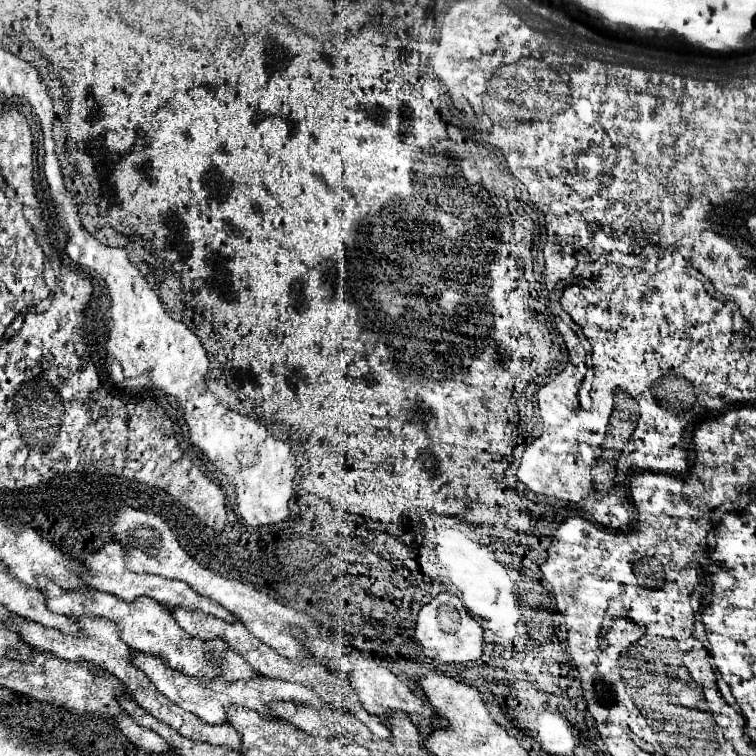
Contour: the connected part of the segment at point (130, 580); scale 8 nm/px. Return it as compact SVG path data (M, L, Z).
M108 543L104 545L100 551L96 553L88 553L82 557L84 565L86 565L86 583L98 591L106 591L112 593L124 601L132 601L138 599L142 595L148 595L152 599L156 599L158 603L164 603L168 607L188 607L188 611L204 611L216 617L222 617L224 621L240 621L234 615L230 615L228 609L220 607L216 601L206 599L204 595L198 595L196 591L192 591L188 587L188 583L180 583L178 579L164 579L164 577L156 577L156 575L148 575L148 573L134 573L128 571L126 567L126 557L124 557L124 549L118 543Z

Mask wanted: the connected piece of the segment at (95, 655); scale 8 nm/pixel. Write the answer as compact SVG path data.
M16 617L16 623L12 625L14 631L18 631L32 647L36 647L38 651L48 651L60 659L68 659L68 661L86 661L94 667L96 673L110 673L116 679L120 679L128 693L136 699L136 703L140 707L144 707L150 715L154 715L156 719L168 723L170 727L174 727L178 733L182 733L188 739L204 739L204 743L212 743L212 745L222 745L228 749L234 749L238 753L244 751L244 747L240 747L240 735L236 735L236 731L232 731L232 727L228 727L228 723L222 725L208 725L202 719L196 719L196 715L184 711L182 707L174 705L166 695L162 695L160 691L156 691L156 687L152 687L152 681L144 675L144 671L140 671L134 663L132 663L132 649L120 639L120 629L108 621L108 619L74 619L80 625L80 635L64 635L58 629L46 629L34 621L26 621L22 617Z

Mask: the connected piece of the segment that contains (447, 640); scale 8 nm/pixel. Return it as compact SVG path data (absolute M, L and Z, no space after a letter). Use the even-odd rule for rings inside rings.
M440 593L436 595L430 603L426 603L420 613L418 621L414 627L414 637L420 645L430 645L430 653L426 657L440 661L440 663L466 663L480 659L482 655L482 627L468 615L468 611L462 605L462 599L450 595L450 593Z

